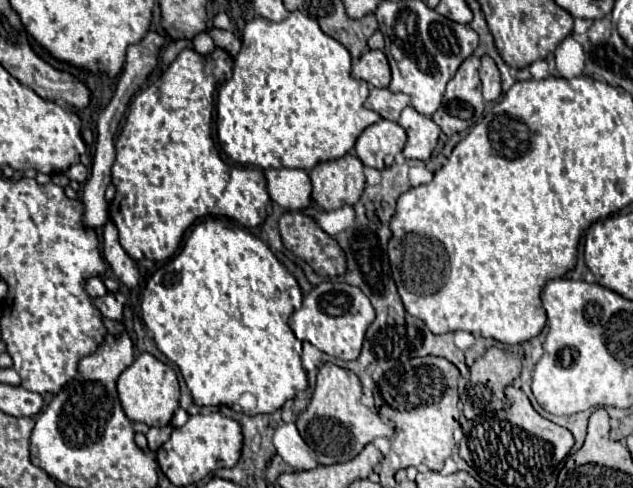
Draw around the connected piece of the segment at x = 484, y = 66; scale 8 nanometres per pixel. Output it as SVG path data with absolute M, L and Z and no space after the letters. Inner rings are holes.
M487 54L481 58L479 76L483 82L483 98L485 100L497 100L501 96L501 74L499 74L493 58Z

